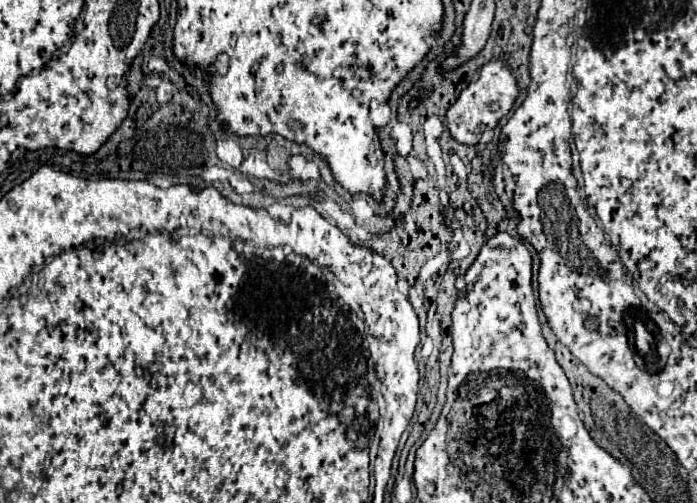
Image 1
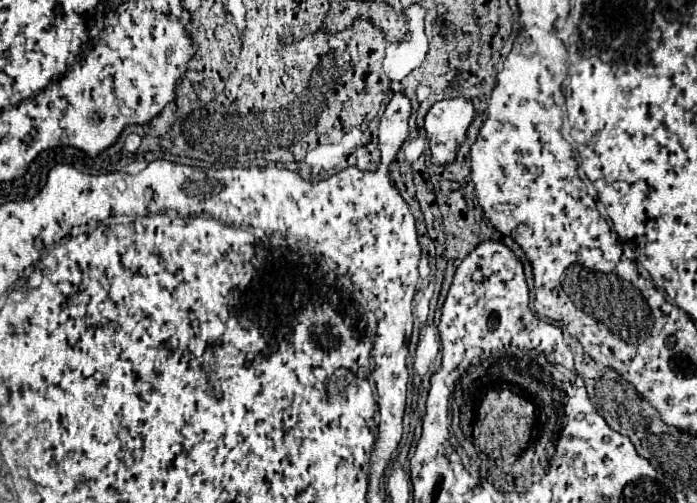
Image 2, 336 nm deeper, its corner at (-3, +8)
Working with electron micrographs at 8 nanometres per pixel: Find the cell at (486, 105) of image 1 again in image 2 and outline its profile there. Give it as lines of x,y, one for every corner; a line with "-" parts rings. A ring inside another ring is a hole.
452,97
432,105
426,115
426,135
430,139
430,151
434,163
452,163
458,153
458,139
466,139
466,133
476,117
476,109
466,97

